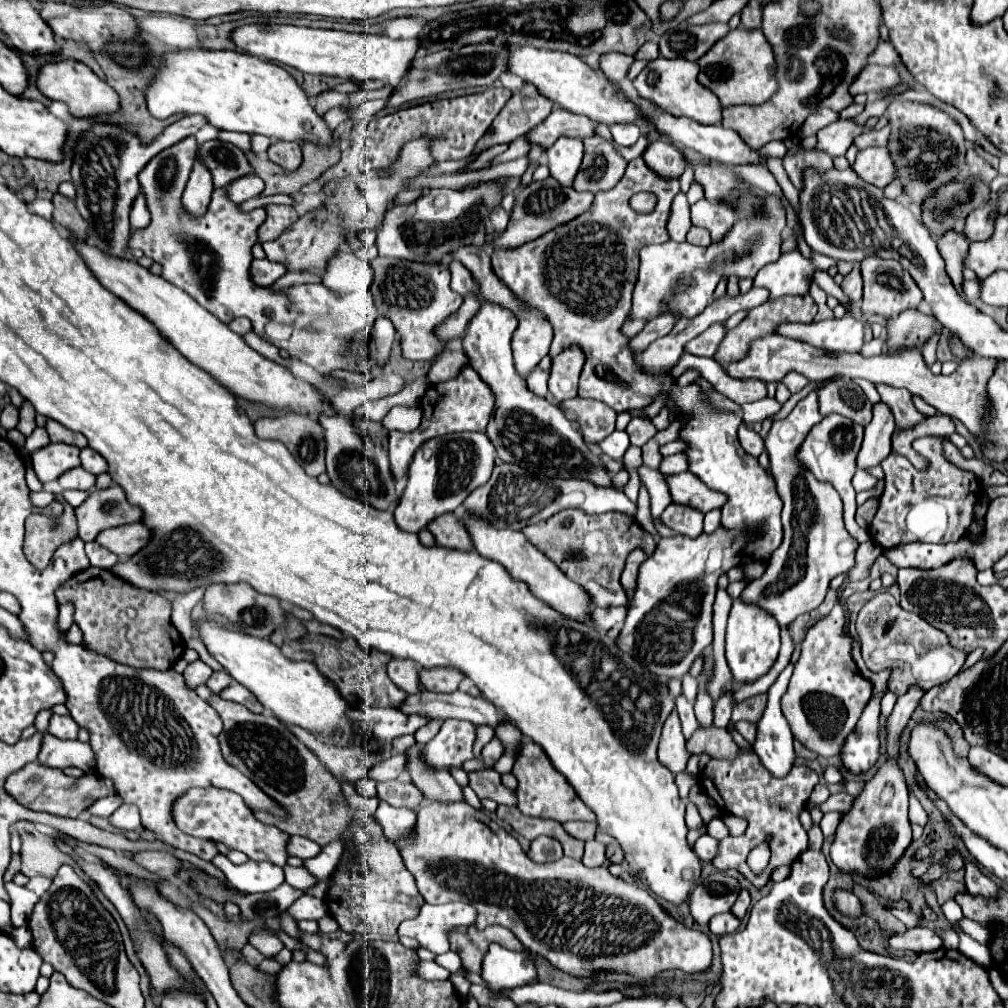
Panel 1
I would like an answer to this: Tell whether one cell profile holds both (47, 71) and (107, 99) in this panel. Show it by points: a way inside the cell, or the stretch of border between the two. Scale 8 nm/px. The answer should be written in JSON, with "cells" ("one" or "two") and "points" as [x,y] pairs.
{"cells":"one","points":[[76,94]]}

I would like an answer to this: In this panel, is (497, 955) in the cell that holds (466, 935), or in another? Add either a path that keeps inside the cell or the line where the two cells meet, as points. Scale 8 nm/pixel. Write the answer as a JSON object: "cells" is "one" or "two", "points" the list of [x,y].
{"cells":"two","points":[[482,976],[483,957],[487,954],[487,949],[493,943],[501,944],[504,948],[513,949],[516,952],[523,952],[524,948]]}

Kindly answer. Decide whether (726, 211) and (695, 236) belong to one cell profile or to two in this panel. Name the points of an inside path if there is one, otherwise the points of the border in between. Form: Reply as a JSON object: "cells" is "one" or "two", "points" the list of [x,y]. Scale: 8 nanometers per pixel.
{"cells":"two","points":[[693,225],[697,227],[706,228],[706,230],[710,232],[711,239],[714,242]]}

